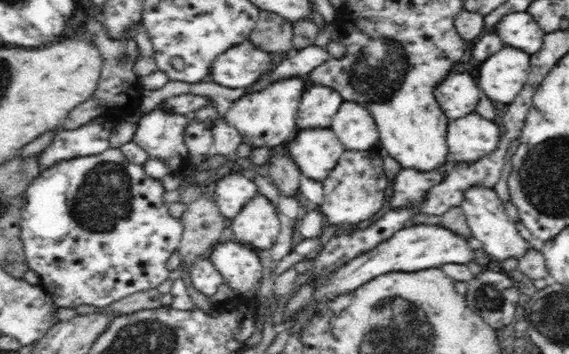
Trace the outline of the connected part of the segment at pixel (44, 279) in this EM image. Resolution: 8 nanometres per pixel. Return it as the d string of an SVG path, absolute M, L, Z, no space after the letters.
M110 148L97 156L75 157L40 171L39 175L31 181L23 196L27 197L27 205L25 205L25 213L21 215L23 219L20 223L20 238L24 244L28 267L39 274L41 279L39 286L54 299L55 306L75 308L78 305L94 305L95 307L107 307L114 301L124 299L125 296L137 293L137 291L157 288L169 278L167 259L179 247L183 224L181 219L175 219L169 215L169 207L163 199L165 193L166 190L160 181L148 177L142 166L129 162L121 149Z

